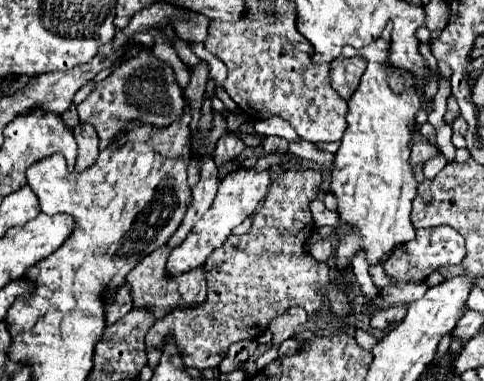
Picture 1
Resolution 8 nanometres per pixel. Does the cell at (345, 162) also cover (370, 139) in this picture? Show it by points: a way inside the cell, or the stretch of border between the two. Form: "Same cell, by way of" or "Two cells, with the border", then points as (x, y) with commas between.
Same cell, by way of (348, 153)

